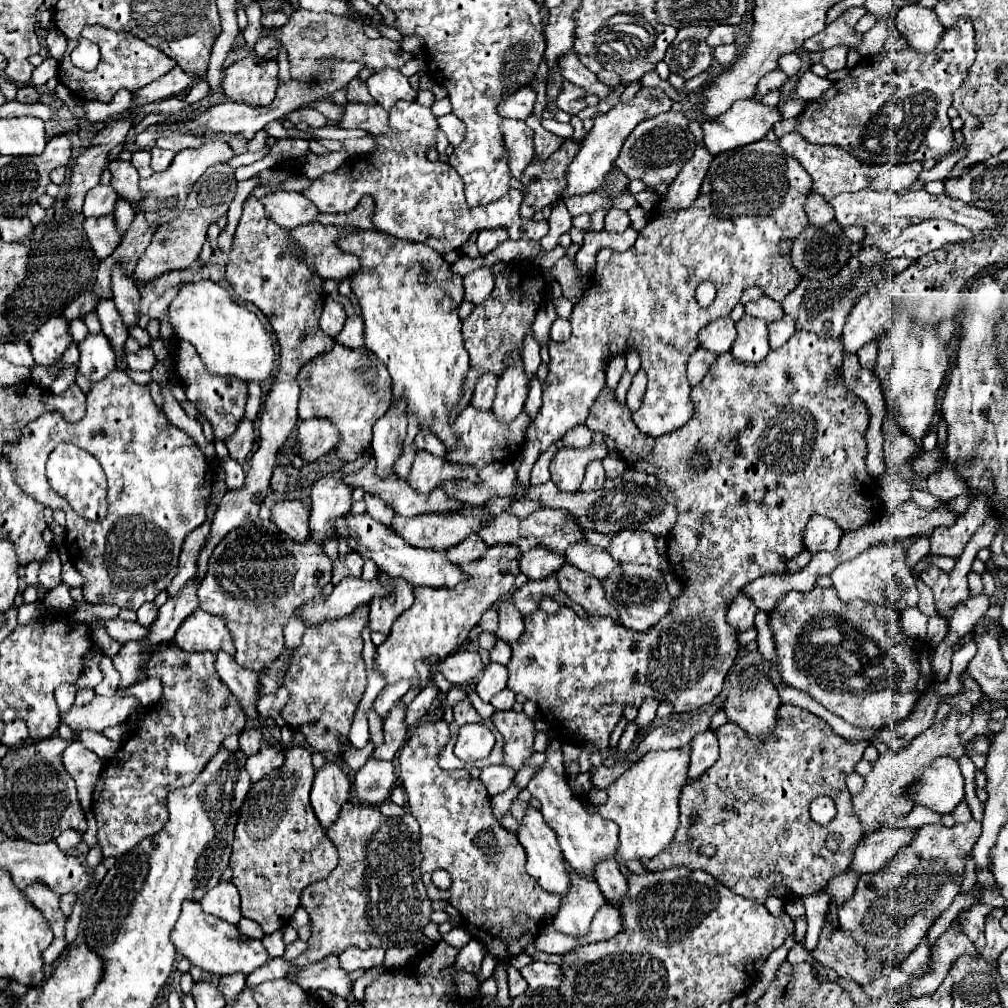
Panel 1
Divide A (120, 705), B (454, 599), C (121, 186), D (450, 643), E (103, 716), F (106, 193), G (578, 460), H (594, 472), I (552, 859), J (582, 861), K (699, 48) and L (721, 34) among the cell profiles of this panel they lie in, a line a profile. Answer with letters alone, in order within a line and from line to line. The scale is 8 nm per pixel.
A E
B D
C
F
G
H
I
J
K
L

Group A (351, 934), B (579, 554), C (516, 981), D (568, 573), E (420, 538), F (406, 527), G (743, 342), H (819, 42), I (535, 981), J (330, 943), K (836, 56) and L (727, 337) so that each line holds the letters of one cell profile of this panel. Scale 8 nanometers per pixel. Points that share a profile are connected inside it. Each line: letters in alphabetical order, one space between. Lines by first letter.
A J
B
C
D
E F
G
H
I
K
L

